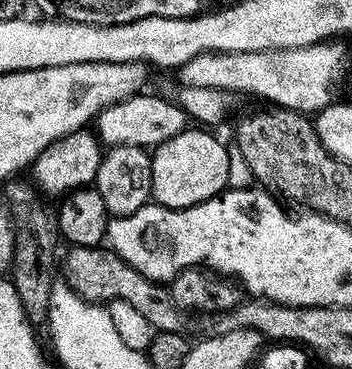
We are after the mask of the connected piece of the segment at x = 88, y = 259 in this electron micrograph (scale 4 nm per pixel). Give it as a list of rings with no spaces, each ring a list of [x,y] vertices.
[[[73,246],[65,266],[66,281],[75,293],[90,302],[108,304],[115,299],[127,300],[152,324],[154,331],[181,332],[186,328],[186,315],[175,304],[172,293],[162,283],[152,282],[135,268],[131,268],[111,249],[96,246]]]

